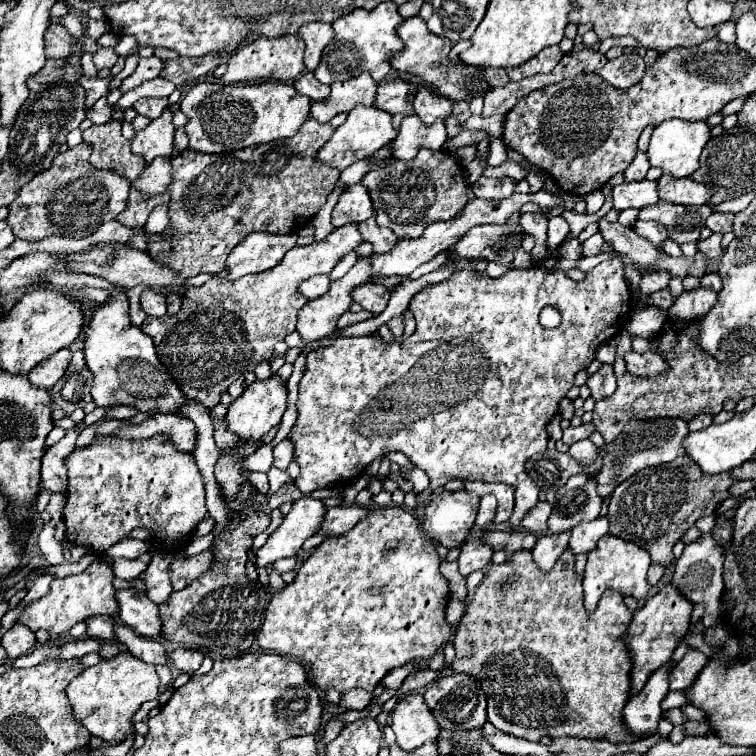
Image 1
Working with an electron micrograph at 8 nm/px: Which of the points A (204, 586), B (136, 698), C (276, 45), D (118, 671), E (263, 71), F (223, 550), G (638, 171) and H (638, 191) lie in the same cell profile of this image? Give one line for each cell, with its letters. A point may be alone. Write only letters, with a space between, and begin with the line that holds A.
A F
B D
C E
G
H

